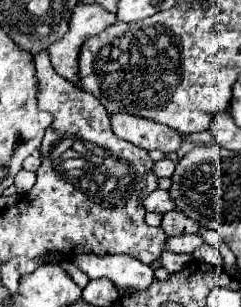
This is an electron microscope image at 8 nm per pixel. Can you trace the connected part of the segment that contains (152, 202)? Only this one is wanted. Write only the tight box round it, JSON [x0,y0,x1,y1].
[142,188,174,214]

